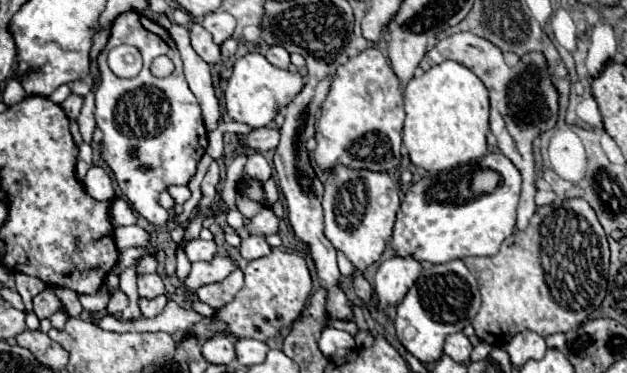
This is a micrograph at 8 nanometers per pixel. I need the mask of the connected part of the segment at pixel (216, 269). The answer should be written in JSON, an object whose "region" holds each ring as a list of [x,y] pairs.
{"region":[[[216,255],[212,261],[200,261],[200,263],[192,263],[190,275],[184,279],[184,287],[188,291],[196,291],[202,285],[210,285],[210,283],[218,283],[222,279],[226,279],[230,275],[230,271],[234,271],[236,263],[230,257],[220,257]]]}

